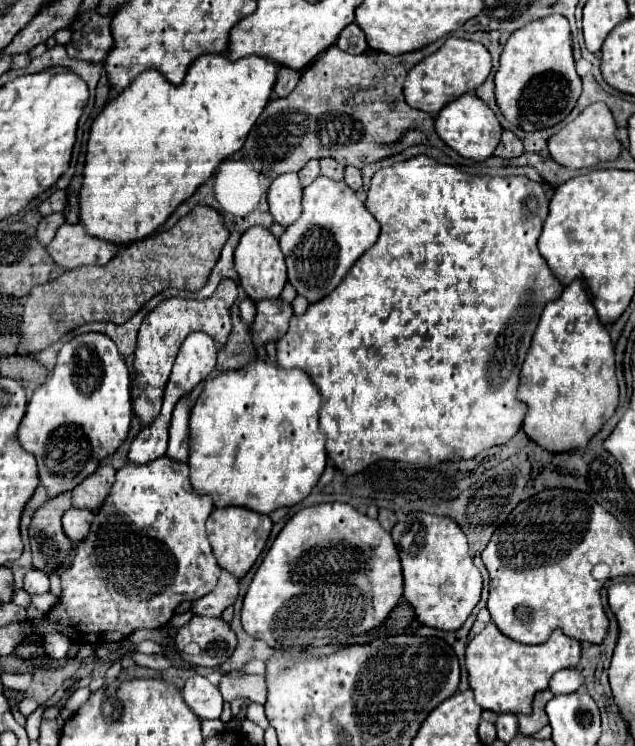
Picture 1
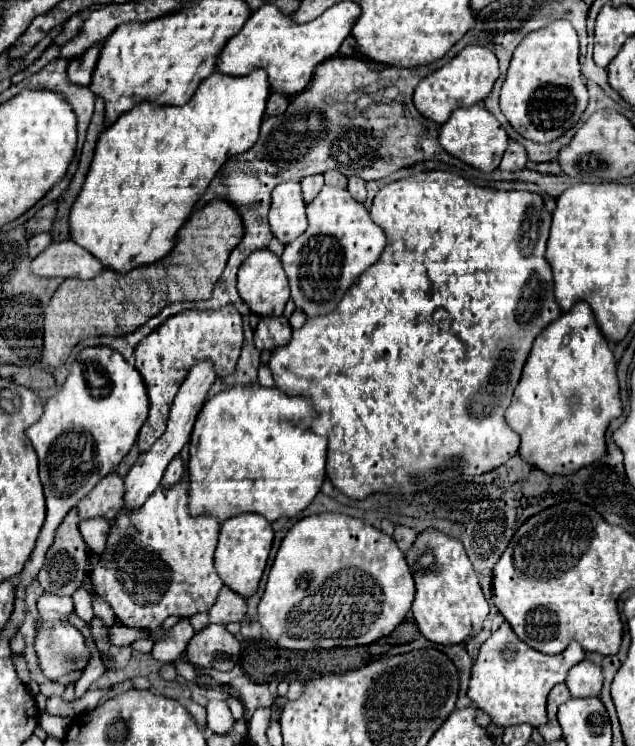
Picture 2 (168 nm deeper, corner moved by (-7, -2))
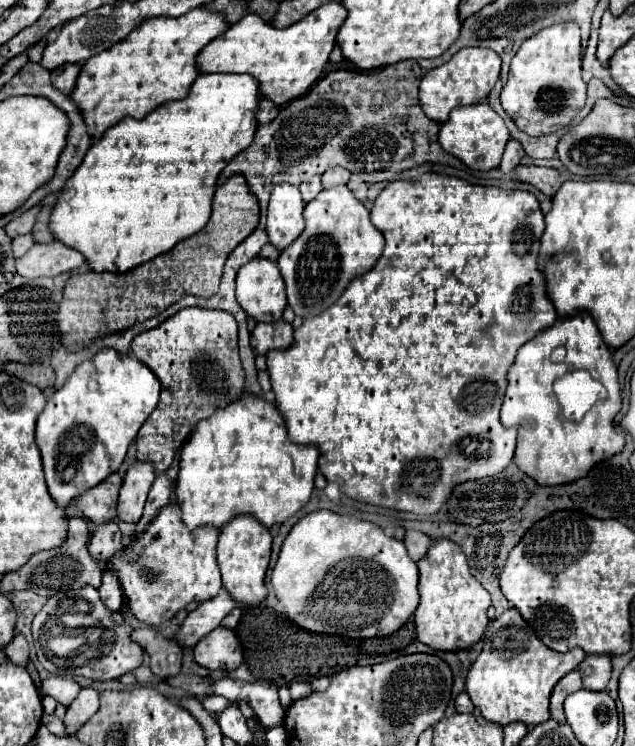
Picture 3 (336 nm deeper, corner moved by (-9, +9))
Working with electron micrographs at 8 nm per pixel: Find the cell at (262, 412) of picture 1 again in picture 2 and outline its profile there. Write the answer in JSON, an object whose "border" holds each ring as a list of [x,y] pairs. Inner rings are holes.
{"border":[[[259,384],[235,386],[205,402],[189,440],[189,512],[193,516],[211,514],[219,522],[245,512],[255,512],[269,522],[275,522],[279,518],[293,518],[305,510],[325,480],[327,452],[325,436],[317,436],[299,426],[301,420],[313,416],[311,412],[313,406],[309,400],[289,398],[279,388],[263,388]]]}

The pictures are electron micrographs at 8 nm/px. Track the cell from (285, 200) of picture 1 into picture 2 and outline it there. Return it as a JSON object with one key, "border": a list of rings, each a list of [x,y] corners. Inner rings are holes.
{"border":[[[283,182],[273,190],[273,202],[269,210],[269,226],[273,236],[287,244],[307,230],[305,202],[299,182]]]}

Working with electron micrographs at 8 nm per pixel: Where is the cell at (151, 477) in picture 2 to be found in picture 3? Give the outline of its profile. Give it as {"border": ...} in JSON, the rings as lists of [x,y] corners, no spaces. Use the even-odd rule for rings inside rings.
{"border":[[[135,461],[123,479],[123,487],[117,503],[117,517],[123,521],[137,523],[143,515],[147,493],[153,485],[155,469],[151,461]]]}

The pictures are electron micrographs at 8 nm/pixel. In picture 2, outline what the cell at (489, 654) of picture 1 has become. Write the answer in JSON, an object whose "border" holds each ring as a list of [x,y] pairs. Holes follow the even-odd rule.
{"border":[[[503,622],[501,628],[493,632],[479,650],[479,656],[473,664],[467,696],[471,698],[471,702],[477,704],[479,710],[489,714],[491,722],[497,726],[507,728],[515,724],[529,724],[537,728],[547,722],[547,694],[553,686],[565,682],[567,672],[583,658],[585,652],[577,642],[571,642],[569,648],[557,656],[541,654],[527,646],[523,640],[519,640],[517,634],[511,630],[509,622]]]}

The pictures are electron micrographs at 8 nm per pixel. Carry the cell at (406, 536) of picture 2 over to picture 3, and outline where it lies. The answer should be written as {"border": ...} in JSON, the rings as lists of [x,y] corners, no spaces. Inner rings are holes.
{"border":[[[407,529],[403,543],[405,543],[407,551],[409,551],[409,557],[411,557],[413,561],[419,561],[419,559],[425,555],[427,547],[431,545],[431,539],[429,539],[425,533],[421,533],[421,531]]]}

